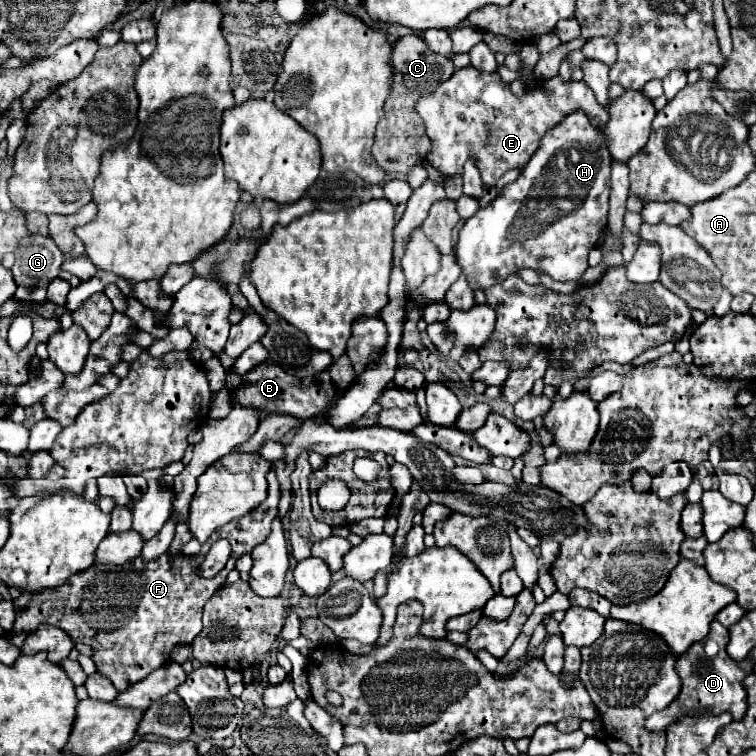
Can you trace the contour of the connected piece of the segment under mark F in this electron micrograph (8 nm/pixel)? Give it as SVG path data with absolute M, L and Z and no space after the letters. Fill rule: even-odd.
M271 468L267 480L269 494L263 504L259 504L255 512L243 516L243 520L233 520L231 524L219 528L219 532L213 532L213 536L195 556L165 552L151 562L139 560L137 556L135 560L121 566L93 564L91 568L71 576L59 588L47 588L47 592L21 592L21 596L13 600L13 632L31 634L39 624L63 628L73 642L93 646L97 672L107 676L113 686L119 688L119 692L127 690L131 684L143 680L155 668L167 664L173 646L193 642L193 638L201 632L201 610L205 602L217 588L223 586L227 574L235 566L235 560L267 540L271 522L277 516L277 502L281 496L275 468ZM219 538L227 538L231 542L233 554L227 562L227 568L217 578L203 580L197 576L199 564L203 562L211 544Z

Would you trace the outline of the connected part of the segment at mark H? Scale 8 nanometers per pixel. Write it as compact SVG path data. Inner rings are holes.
M575 112L557 124L547 136L543 136L535 156L527 162L527 168L521 170L519 178L505 186L497 198L475 212L465 220L459 242L455 248L459 266L467 276L467 282L473 290L485 290L499 284L511 274L517 274L521 268L531 268L537 272L547 272L553 280L567 282L579 280L589 268L587 254L597 246L603 228L607 226L609 212L609 176L611 156L607 156L607 144L603 144L601 128L595 128L585 112Z

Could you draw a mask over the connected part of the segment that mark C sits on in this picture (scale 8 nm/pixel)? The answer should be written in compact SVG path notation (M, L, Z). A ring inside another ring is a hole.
M411 34L403 36L393 46L393 66L395 66L395 80L391 96L385 102L385 118L377 126L375 144L373 144L373 156L377 164L387 174L407 174L409 168L415 164L421 164L431 150L431 140L425 134L423 120L415 112L415 102L419 96L433 92L441 82L449 80L455 72L453 60L449 56L439 56L423 44L423 38Z

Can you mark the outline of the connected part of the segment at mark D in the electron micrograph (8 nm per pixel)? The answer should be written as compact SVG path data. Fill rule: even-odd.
M717 620L711 624L711 632L703 642L695 642L685 654L679 656L677 660L677 672L683 680L683 690L679 694L679 698L675 702L671 702L665 710L651 714L645 720L645 726L649 732L659 732L661 728L665 728L667 724L677 722L681 716L687 714L701 714L701 712L713 712L713 714L721 714L721 712L731 712L733 720L741 720L745 710L747 710L747 692L743 686L743 678L747 676L747 672L741 668L739 662L731 660L725 652L729 640L729 630L719 624ZM707 640L715 640L719 644L719 652L717 656L707 656L705 654L705 642Z

